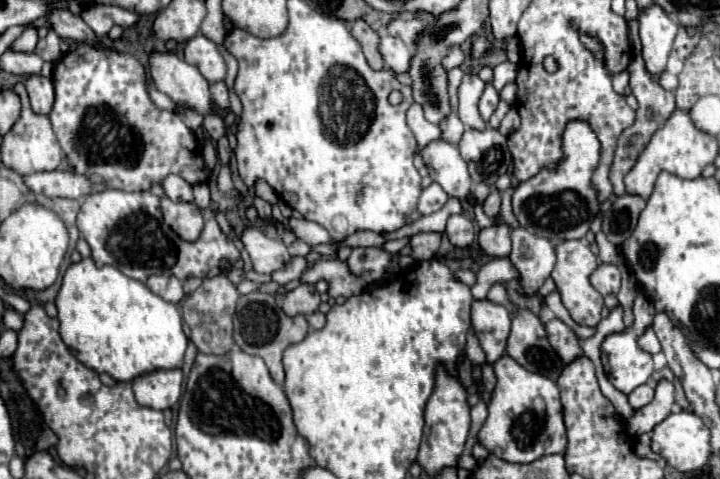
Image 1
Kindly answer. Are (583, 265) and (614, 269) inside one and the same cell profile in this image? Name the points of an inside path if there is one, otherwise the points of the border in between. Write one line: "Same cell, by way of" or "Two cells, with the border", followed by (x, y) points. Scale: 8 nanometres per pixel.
Two cells, with the border (599, 265), (594, 270), (594, 272), (591, 273), (589, 281), (590, 284), (603, 297)

